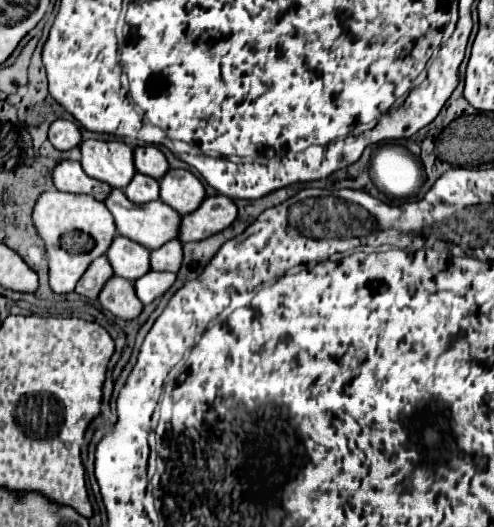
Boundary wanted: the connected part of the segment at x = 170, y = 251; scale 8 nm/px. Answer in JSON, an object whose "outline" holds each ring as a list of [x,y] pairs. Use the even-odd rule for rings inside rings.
{"outline":[[[170,240],[170,244],[164,244],[162,248],[152,250],[150,260],[152,260],[152,270],[176,274],[182,264],[182,242]]]}

